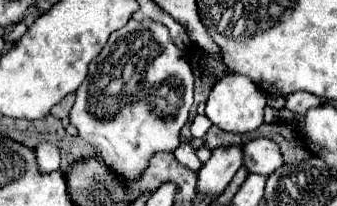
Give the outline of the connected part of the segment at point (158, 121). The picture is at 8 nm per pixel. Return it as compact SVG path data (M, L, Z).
M129 19L125 27L111 33L103 51L91 61L89 75L77 89L77 101L69 119L79 129L79 135L97 149L101 159L131 183L141 177L153 153L175 151L179 147L179 133L187 123L193 105L193 81L195 77L189 57L173 43L165 25L151 23L151 19Z

